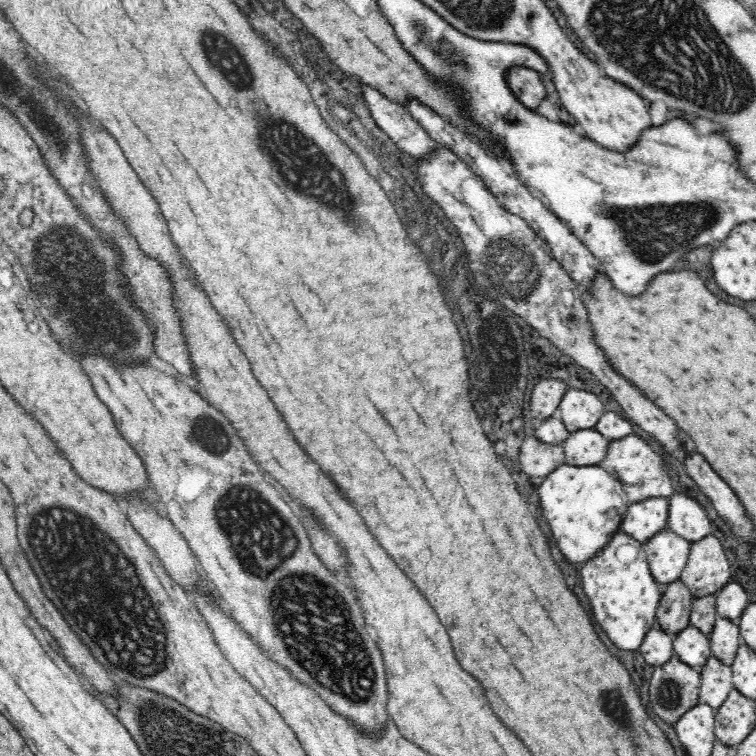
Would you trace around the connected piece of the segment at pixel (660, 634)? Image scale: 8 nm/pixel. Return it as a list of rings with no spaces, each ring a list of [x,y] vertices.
[[[656,626],[649,630],[646,639],[639,646],[646,664],[654,667],[664,666],[674,655],[673,646],[676,638],[676,635],[667,634]]]

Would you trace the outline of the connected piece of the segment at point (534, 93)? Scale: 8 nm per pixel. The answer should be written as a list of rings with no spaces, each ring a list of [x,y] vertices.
[[[516,66],[506,72],[506,82],[510,86],[510,90],[529,109],[538,108],[547,97],[546,86],[542,80],[541,73],[529,68]]]

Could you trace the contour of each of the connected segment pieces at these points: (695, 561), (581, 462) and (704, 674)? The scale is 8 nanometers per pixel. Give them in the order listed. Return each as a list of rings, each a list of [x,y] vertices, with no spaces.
[[[714,535],[691,543],[681,582],[689,588],[694,600],[716,596],[731,582],[730,566],[720,540]]]
[[[590,428],[569,433],[561,447],[568,466],[594,466],[606,458],[609,443],[597,430]]]
[[[710,656],[710,660],[701,670],[699,704],[707,704],[717,712],[718,708],[726,702],[732,688],[733,672],[731,667]]]

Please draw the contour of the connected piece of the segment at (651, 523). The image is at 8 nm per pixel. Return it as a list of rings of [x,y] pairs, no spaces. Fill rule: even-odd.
[[[669,497],[631,503],[622,520],[622,532],[640,543],[648,542],[652,536],[669,528],[669,506]]]

